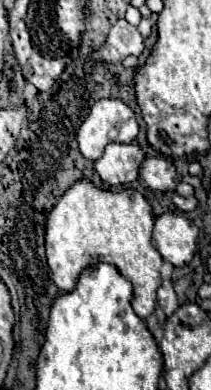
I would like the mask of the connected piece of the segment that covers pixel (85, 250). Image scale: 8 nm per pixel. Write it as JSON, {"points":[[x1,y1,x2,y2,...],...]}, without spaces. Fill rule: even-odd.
{"points":[[76,181,56,203,56,207,48,215,48,225,46,225,46,257,48,265,52,269,52,279,58,285,60,291,72,291,76,287,76,281,80,273,96,263,110,263,114,265,134,287,134,297,132,297,132,307,140,319,146,321,148,315,152,315,156,307,156,289,162,285,160,277,160,267,162,267,162,257,160,253,152,247,150,237,152,237,152,227,154,227,154,215,150,203,132,189,124,189,120,193,112,193,106,189,98,189,92,181]]}

